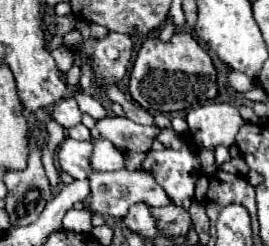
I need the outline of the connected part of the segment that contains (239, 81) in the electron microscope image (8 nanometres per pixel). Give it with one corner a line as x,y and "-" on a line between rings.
233,71
231,73
231,77
229,77
229,83
237,89
237,91
249,91
249,89
253,89
253,81
249,81
249,77
245,77
243,73
239,73
239,71

